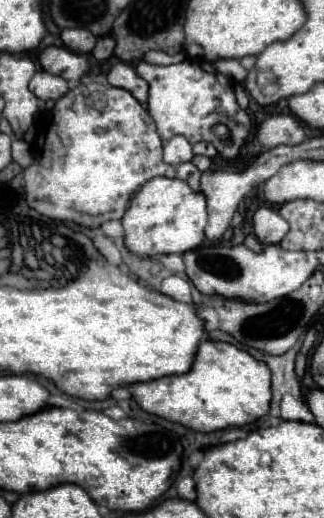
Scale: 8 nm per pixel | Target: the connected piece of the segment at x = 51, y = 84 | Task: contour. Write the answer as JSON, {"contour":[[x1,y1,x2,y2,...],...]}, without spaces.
{"contour":[[40,70,30,80,30,90,40,100,58,100,68,92,68,82,60,76,54,76,54,74]]}

